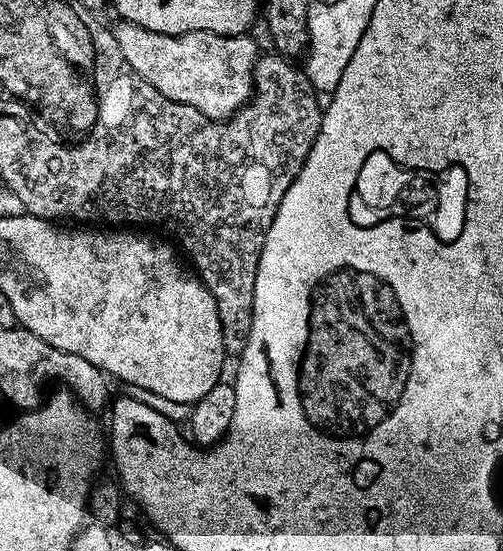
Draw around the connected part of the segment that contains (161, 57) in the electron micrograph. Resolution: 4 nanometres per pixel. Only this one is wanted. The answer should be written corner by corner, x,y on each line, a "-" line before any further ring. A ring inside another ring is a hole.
120,19
118,23
119,25
114,25
113,31
125,62
145,82
149,82
149,86
161,90
165,98
181,102
185,106
193,106
193,110
205,114
216,122
229,119
250,101
253,95
255,61
261,55
261,49
250,40
250,35
222,36
212,32
186,32
180,36
170,36
157,34
145,26
137,26
128,20

